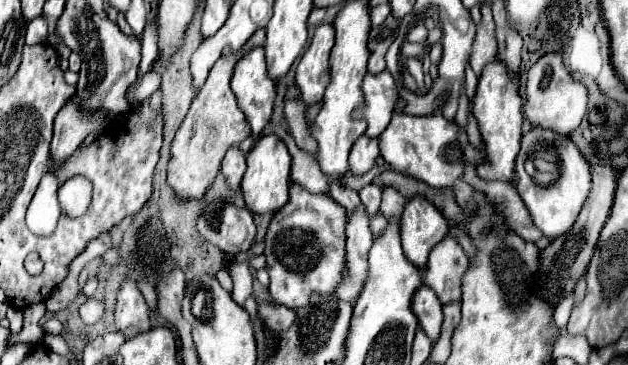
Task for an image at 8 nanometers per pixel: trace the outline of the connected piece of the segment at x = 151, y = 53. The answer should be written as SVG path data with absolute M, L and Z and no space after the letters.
M151 23L143 29L141 35L141 63L139 63L139 79L151 71L157 59L157 25Z

